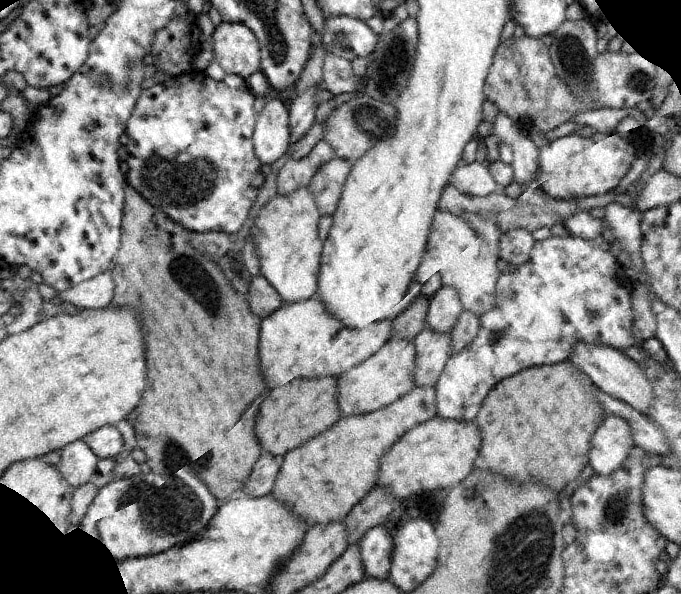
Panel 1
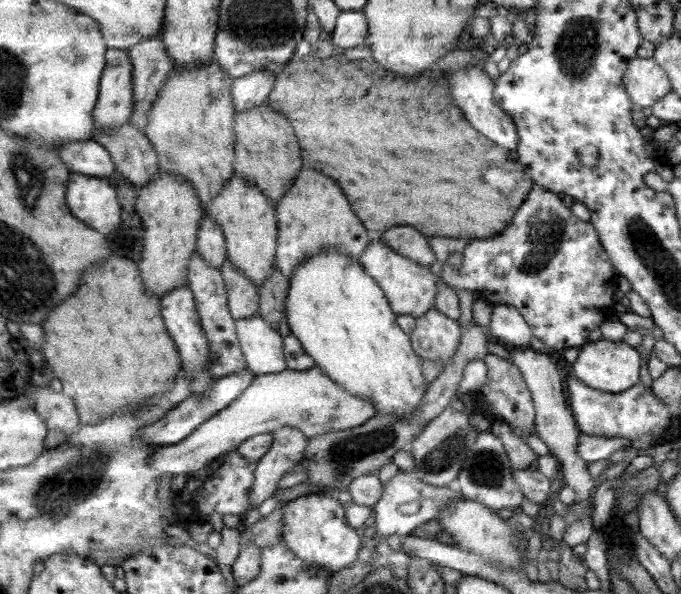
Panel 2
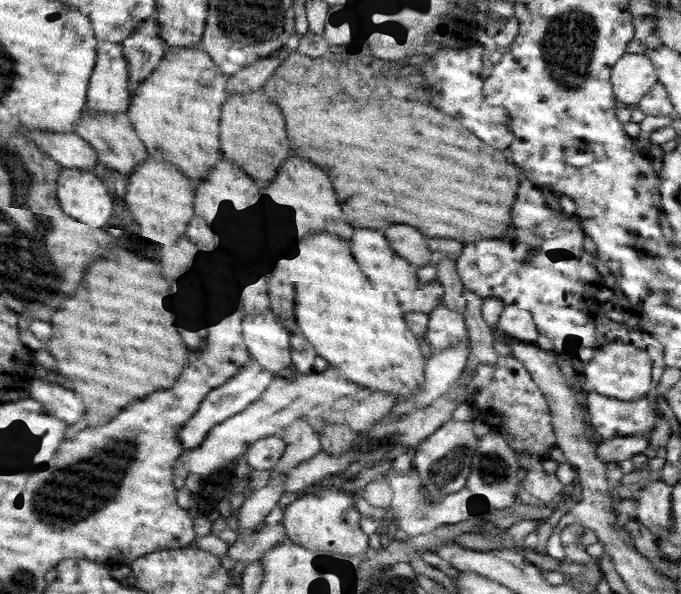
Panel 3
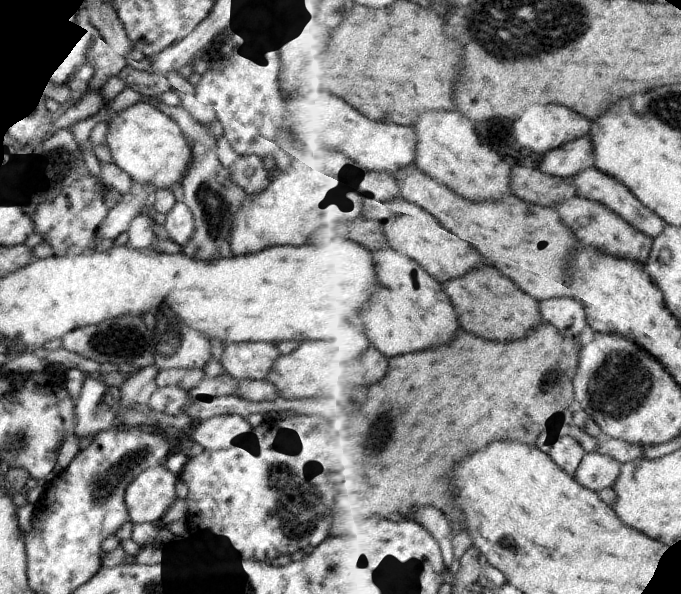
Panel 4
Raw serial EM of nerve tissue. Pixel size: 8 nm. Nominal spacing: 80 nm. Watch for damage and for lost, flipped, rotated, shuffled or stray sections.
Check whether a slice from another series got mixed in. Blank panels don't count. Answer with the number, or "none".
none

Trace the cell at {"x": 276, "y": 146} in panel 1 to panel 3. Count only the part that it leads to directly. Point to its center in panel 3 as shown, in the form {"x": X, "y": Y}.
{"x": 516, "y": 322}

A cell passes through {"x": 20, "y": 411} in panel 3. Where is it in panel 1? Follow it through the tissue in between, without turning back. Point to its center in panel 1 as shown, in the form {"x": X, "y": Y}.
{"x": 679, "y": 505}

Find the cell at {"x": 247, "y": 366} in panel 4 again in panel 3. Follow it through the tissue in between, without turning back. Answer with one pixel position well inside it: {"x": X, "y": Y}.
{"x": 444, "y": 328}

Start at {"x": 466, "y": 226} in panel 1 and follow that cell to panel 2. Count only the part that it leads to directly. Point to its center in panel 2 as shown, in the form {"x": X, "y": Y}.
{"x": 309, "y": 400}

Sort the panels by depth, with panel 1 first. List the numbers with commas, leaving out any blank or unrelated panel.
1, 4, 2, 3

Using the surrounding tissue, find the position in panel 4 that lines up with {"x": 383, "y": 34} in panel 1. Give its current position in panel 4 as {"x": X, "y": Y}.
{"x": 84, "y": 365}

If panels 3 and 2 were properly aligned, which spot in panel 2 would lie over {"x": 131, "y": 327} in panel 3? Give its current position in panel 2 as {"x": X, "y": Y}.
{"x": 120, "y": 324}

